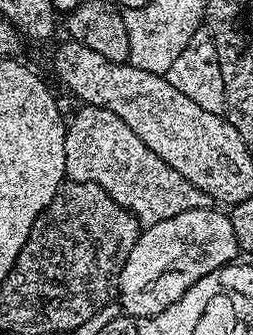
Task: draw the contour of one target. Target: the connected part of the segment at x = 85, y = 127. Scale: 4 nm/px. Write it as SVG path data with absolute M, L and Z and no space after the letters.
M83 104L75 117L70 117L65 134L65 170L68 181L93 182L101 186L125 210L129 210L146 226L165 222L165 218L177 218L177 214L185 214L185 210L210 208L213 201L204 190L199 190L191 182L187 182L181 174L173 170L169 163L163 162L140 138L117 116L109 110L97 106Z

